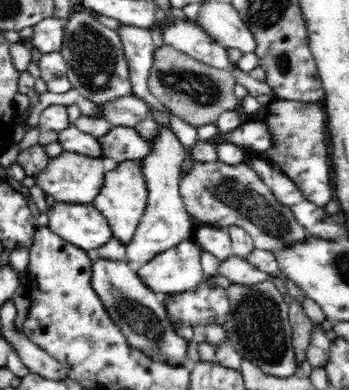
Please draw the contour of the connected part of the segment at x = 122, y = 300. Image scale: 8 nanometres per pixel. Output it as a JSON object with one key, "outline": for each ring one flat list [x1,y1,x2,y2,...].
{"outline":[[94,259,89,265,89,284,132,347,152,356,154,360,181,365,178,361,188,353,186,348,189,343,176,334,168,319,163,304,165,294,154,293,125,260]]}

